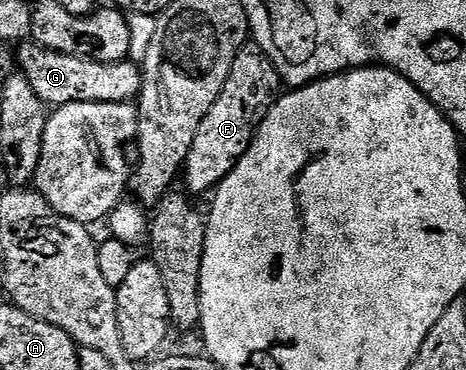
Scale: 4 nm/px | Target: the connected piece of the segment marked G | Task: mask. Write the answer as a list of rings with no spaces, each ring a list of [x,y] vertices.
[[[35,41],[21,42],[16,59],[21,76],[28,79],[37,97],[47,106],[78,102],[133,102],[142,91],[141,66],[133,60],[103,63],[86,57],[52,51]]]

